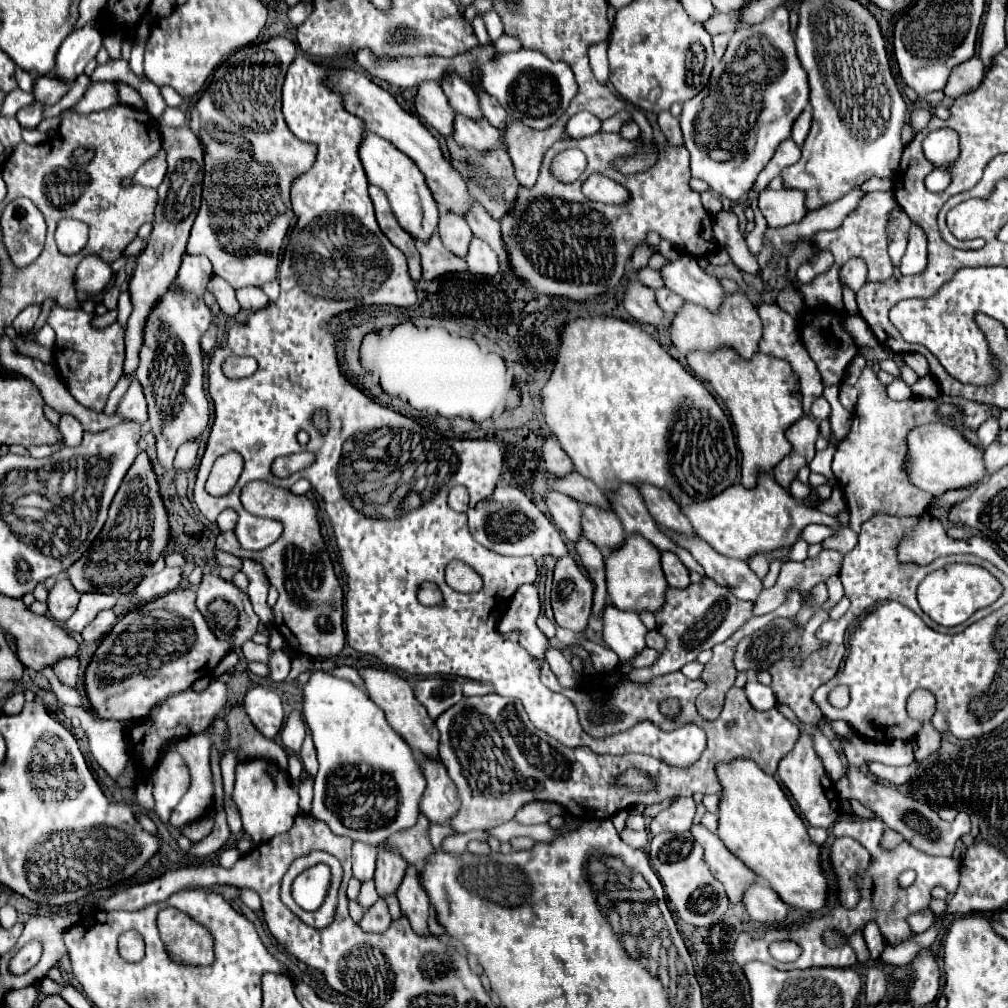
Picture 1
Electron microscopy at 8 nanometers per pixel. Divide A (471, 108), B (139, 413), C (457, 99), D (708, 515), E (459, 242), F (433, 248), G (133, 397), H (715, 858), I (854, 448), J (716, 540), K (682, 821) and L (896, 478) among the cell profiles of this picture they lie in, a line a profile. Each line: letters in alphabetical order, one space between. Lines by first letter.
A C
B G
D J
E
F
H
I L
K

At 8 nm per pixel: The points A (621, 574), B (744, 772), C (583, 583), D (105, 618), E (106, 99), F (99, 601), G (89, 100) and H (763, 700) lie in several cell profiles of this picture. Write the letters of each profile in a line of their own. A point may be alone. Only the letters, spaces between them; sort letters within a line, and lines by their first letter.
A
B
C
D
E G
F
H

